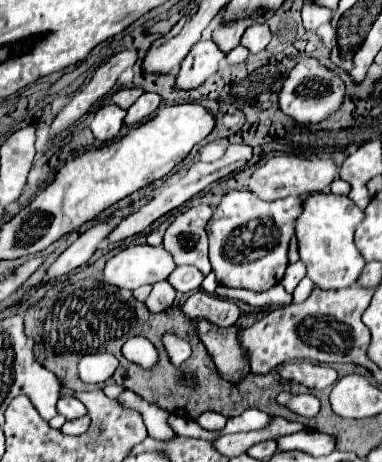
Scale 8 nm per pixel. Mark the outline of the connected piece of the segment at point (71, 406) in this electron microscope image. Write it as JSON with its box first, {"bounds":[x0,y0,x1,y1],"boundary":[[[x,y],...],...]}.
{"bounds":[58,397,88,421],"boundary":[[[64,397],[64,399],[58,401],[58,413],[62,417],[66,417],[68,421],[74,421],[74,419],[80,419],[80,417],[88,415],[88,409],[80,401],[76,401],[72,397]]]}

